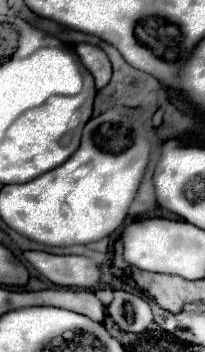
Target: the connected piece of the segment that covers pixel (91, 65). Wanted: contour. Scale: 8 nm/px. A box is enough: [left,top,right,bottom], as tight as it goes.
[76,43,112,89]

